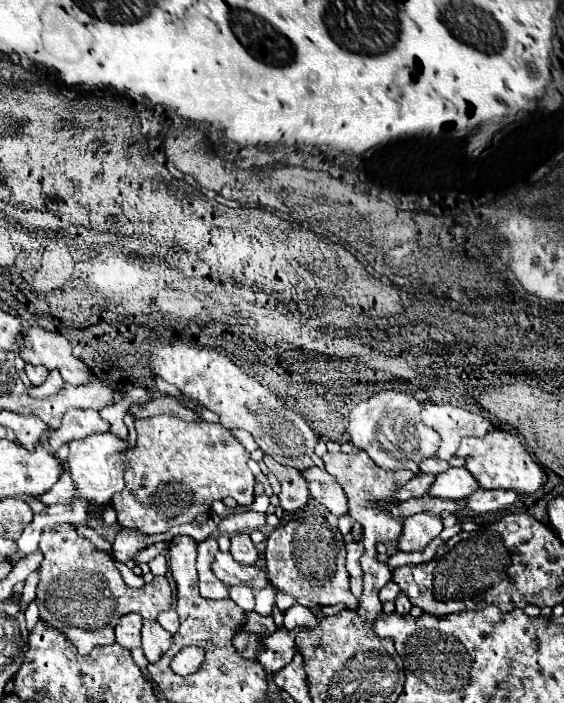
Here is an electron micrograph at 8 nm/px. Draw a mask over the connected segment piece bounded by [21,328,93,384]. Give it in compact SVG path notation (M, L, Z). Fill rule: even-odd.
M43 328L23 330L23 350L21 358L35 366L45 366L47 370L59 370L63 380L69 384L89 384L93 378L91 368L73 356L69 340L57 332L47 332Z

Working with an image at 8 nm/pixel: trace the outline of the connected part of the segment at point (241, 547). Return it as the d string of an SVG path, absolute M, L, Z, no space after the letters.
M239 534L239 536L231 536L231 554L235 556L235 560L239 560L241 564L255 564L257 560L257 548L251 542L249 534Z

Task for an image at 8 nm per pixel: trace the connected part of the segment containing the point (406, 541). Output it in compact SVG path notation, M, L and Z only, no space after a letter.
M421 512L405 520L403 536L397 540L397 550L401 552L415 552L423 550L433 538L437 538L443 530L443 520L435 514Z

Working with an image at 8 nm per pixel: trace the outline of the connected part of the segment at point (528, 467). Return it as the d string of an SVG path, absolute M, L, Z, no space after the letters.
M491 430L481 438L463 438L457 456L465 458L465 468L475 476L481 488L505 488L517 490L521 494L533 494L543 484L543 472L527 448L519 442L517 434L505 430Z

